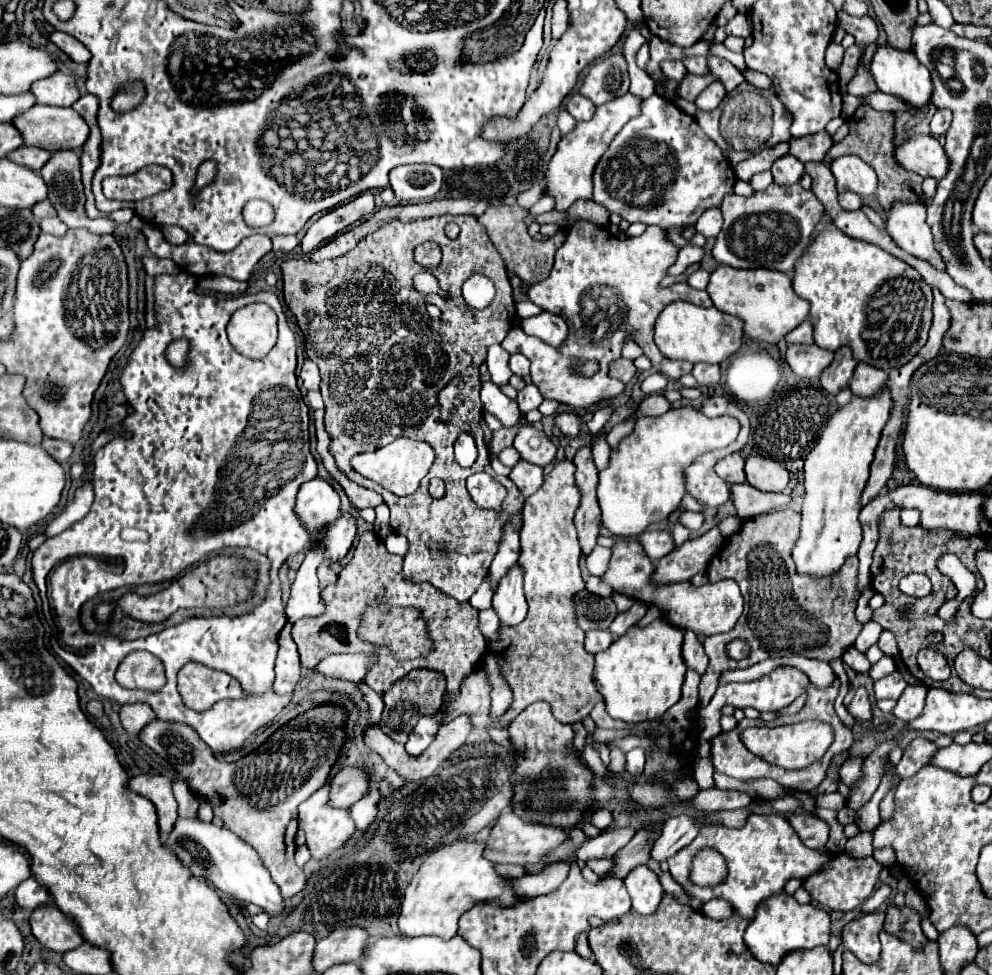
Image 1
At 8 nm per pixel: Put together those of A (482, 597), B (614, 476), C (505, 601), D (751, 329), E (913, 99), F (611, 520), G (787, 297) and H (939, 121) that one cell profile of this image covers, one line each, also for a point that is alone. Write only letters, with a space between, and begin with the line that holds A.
A
B F
C
D G
E
H

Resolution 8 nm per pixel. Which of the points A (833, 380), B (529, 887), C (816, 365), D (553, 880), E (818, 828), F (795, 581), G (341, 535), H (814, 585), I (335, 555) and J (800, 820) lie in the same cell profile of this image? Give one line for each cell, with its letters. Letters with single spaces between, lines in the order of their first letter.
A
B D
C
E J
F H
G I

